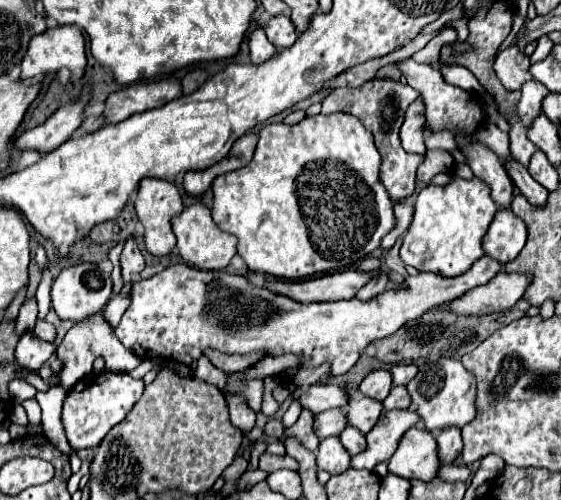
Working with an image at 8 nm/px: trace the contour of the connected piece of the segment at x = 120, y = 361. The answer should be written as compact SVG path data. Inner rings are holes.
M99 313L99 315L93 315L91 319L85 319L85 321L81 321L81 323L75 323L75 325L67 331L67 335L63 337L61 345L57 347L57 359L63 363L63 367L57 371L59 385L61 385L65 391L69 391L79 379L89 377L89 375L91 375L91 365L93 365L93 361L95 361L99 355L105 357L107 369L113 371L113 373L129 373L129 371L133 371L133 369L141 363L141 359L139 359L135 353L131 353L129 349L125 349L125 347L119 343L119 339L115 337L113 329L103 321L103 317L101 317L101 313Z

